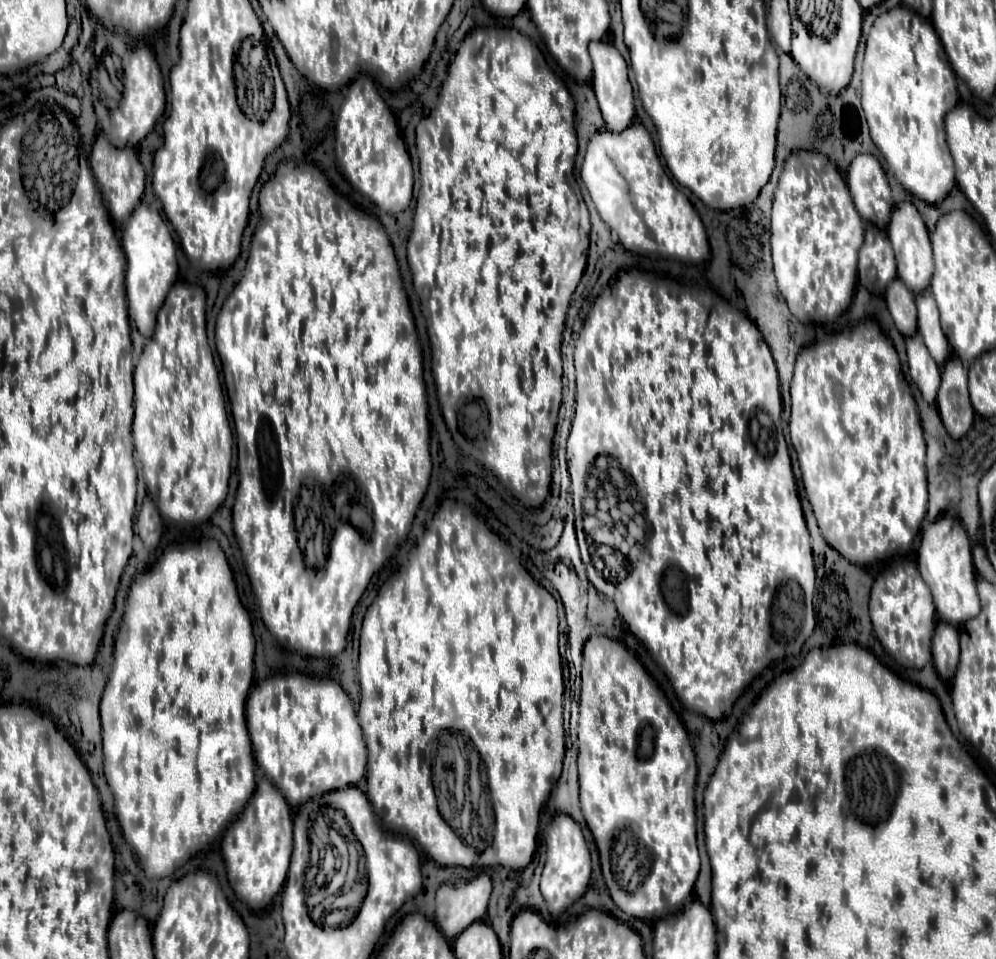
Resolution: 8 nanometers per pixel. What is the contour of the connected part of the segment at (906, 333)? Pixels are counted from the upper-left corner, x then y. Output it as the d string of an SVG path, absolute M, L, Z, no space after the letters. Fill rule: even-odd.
M901 279L893 281L893 287L887 291L887 307L889 313L903 337L911 337L917 331L917 311L915 311L915 295L905 291Z

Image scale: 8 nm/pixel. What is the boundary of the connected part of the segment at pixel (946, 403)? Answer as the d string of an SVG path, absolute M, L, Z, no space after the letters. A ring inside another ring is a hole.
M951 355L949 363L941 369L937 409L947 433L953 439L963 439L969 433L975 413L967 393L967 371L955 355Z

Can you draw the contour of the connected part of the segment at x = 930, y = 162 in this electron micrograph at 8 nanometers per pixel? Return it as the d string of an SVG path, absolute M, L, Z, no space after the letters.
M903 5L881 13L865 45L861 105L871 139L897 181L929 205L941 203L955 185L943 121L958 99L957 79L933 25Z

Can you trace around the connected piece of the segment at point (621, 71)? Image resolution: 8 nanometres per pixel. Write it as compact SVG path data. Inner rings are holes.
M597 41L589 45L589 55L593 61L593 91L599 101L599 109L603 113L605 125L613 133L621 133L625 127L631 125L631 119L635 115L633 105L633 87L629 83L629 71L625 59L619 55L619 51L609 41Z

